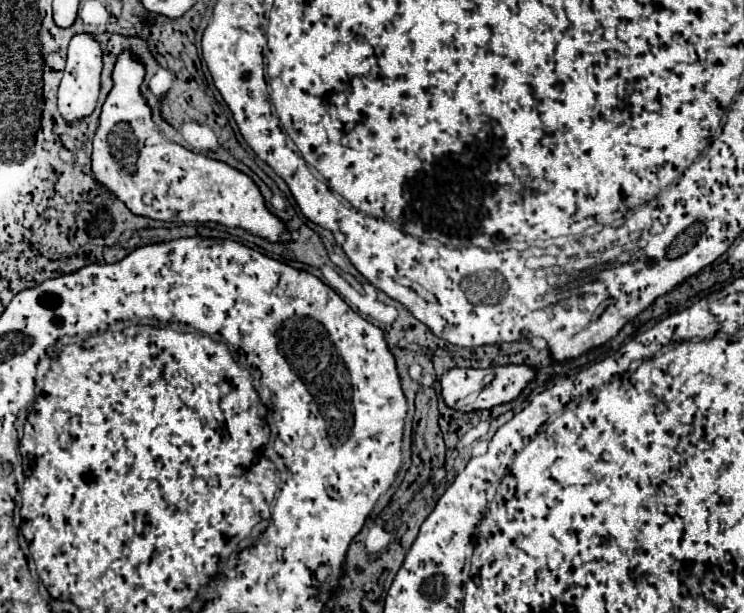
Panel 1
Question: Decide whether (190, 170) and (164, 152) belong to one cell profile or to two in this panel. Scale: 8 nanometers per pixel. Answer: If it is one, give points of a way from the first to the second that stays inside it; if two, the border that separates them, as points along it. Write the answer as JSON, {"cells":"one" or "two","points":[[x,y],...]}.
{"cells":"one","points":[[188,168]]}

